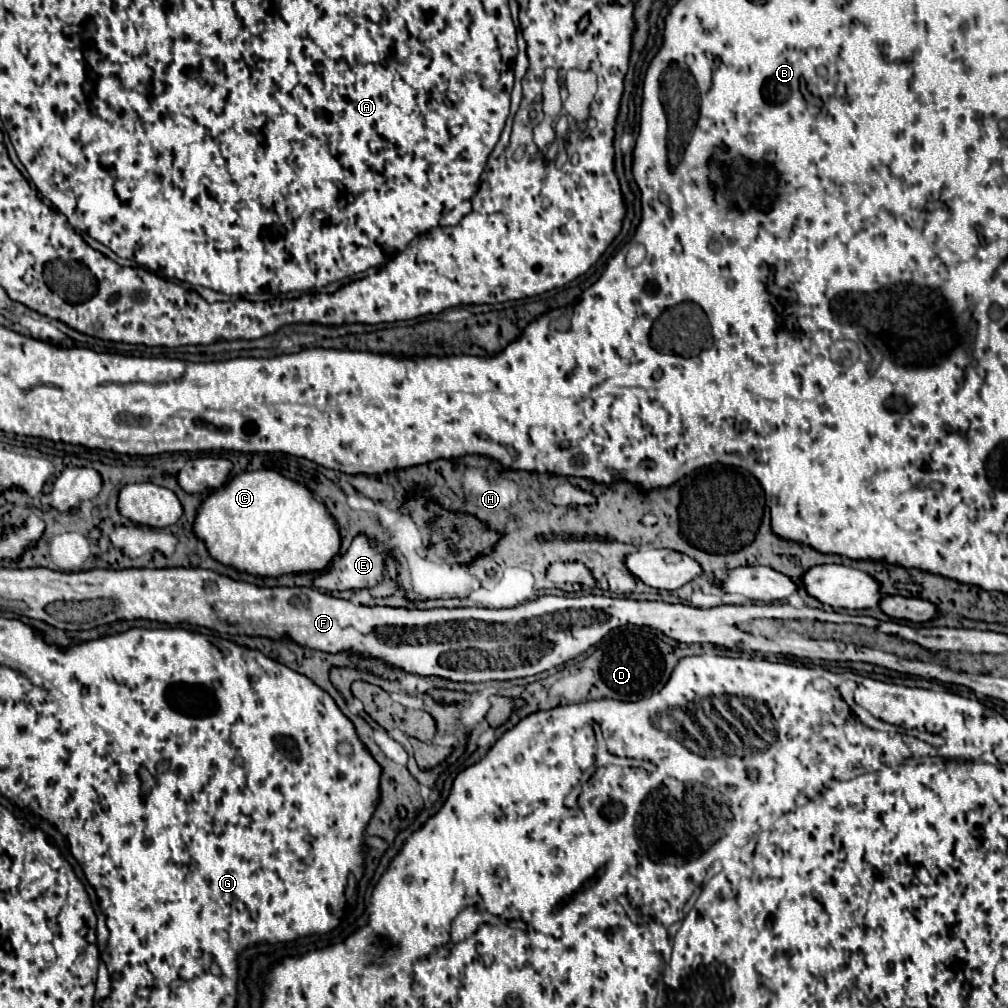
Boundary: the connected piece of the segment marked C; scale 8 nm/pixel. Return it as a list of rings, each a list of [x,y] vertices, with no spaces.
[[[272,469],[238,473],[230,477],[224,487],[208,493],[196,509],[192,533],[206,545],[212,559],[254,577],[324,571],[324,567],[328,567],[328,563],[332,563],[332,559],[340,553],[342,545],[336,521],[328,515],[328,511],[324,511],[324,503],[320,503],[320,499],[312,499],[312,491],[308,491],[308,487],[300,487],[300,483],[292,483],[292,479],[284,479],[284,475]]]

